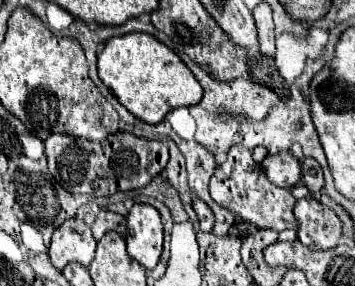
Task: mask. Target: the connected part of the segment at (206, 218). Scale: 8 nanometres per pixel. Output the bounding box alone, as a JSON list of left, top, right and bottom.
[193,198,215,232]

